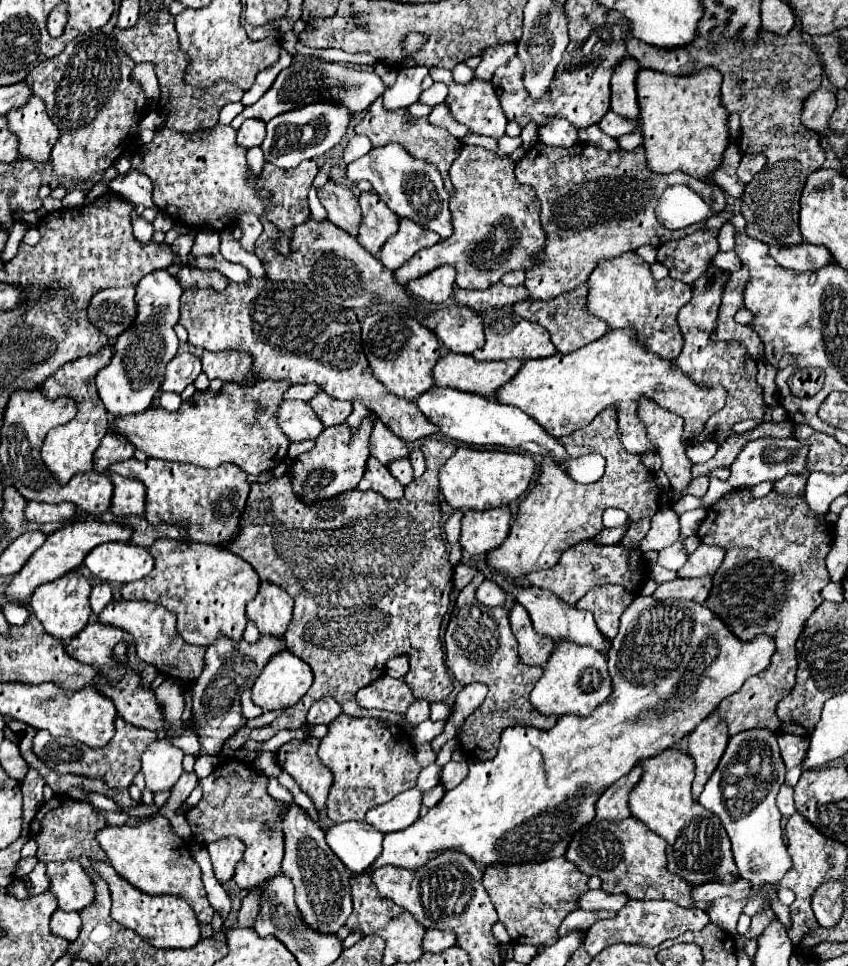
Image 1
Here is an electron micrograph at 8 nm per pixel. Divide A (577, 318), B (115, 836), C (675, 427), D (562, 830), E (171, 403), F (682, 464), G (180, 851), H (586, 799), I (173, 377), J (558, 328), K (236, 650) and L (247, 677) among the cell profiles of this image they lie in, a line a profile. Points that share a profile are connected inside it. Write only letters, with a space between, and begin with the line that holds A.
A J
B G
C F
D H
E
I
K L

